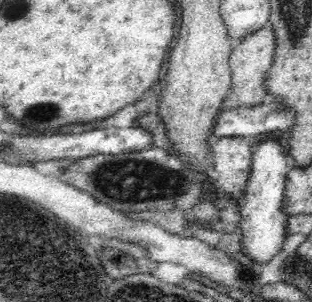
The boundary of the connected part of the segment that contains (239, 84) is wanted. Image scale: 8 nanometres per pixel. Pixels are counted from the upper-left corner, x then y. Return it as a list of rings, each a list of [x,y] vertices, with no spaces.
[[[269,22],[263,25],[257,32],[247,35],[239,45],[235,45],[230,56],[230,69],[232,70],[232,84],[225,102],[223,111],[237,111],[244,108],[255,108],[266,103],[267,95],[265,82],[269,69],[273,63],[275,52],[275,37]]]

